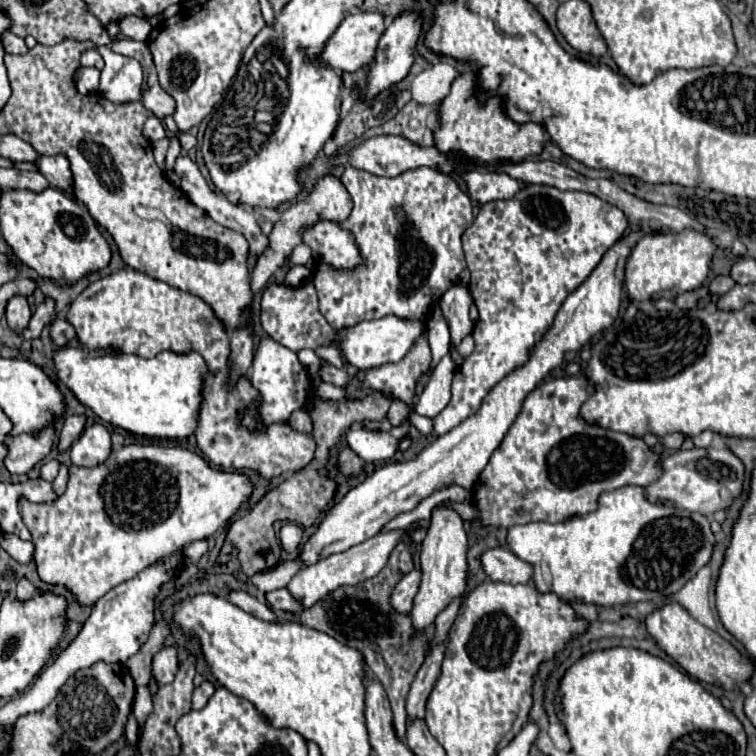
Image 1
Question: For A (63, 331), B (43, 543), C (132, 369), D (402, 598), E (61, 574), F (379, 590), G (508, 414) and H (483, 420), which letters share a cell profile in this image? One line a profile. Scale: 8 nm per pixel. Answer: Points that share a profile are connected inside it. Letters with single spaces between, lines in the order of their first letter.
A
B E
C
D
F
G H

